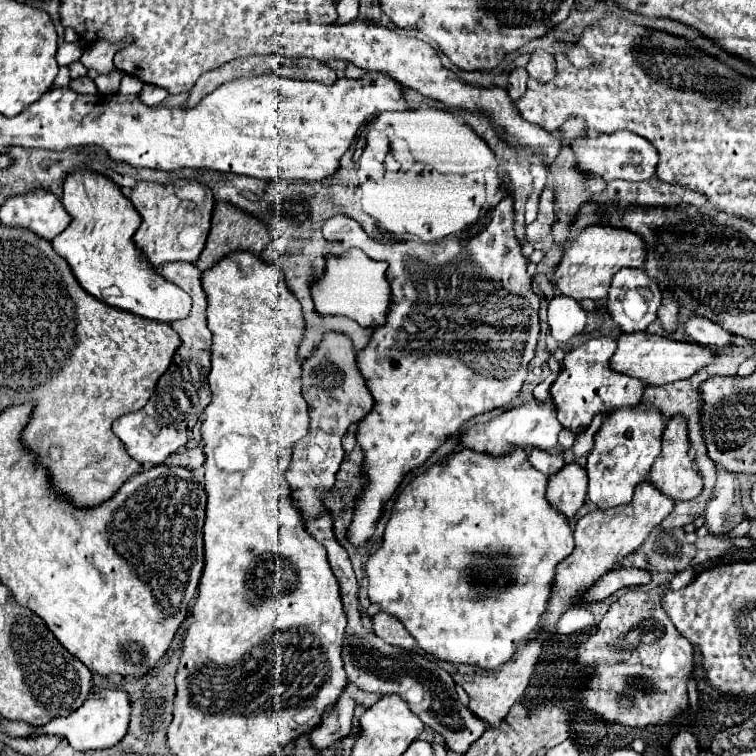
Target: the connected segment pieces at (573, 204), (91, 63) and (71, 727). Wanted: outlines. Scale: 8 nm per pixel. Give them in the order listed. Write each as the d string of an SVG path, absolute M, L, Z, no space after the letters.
M562 153L558 165L554 165L554 169L550 171L554 175L556 215L558 215L552 235L556 245L566 245L566 229L570 223L570 215L576 215L578 207L584 201L590 201L596 193L602 193L606 183L600 181L600 177L590 177L588 181L584 181L574 169L574 157L570 157L570 153Z
M96 41L96 43L92 43L92 45L84 51L84 55L82 55L80 61L82 61L86 67L92 67L92 69L96 69L96 71L100 71L100 73L108 73L108 71L114 69L112 57L116 55L116 51L118 51L118 49L114 49L114 45L112 45L110 41Z
M104 689L90 699L84 701L80 709L66 717L54 717L50 723L36 729L36 735L60 735L64 737L76 751L92 751L92 749L110 749L118 745L128 733L130 725L130 701L128 695L120 689Z

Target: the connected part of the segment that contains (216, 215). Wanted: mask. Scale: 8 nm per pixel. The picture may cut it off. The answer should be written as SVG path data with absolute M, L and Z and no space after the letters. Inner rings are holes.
M218 203L214 213L212 213L212 229L210 229L206 247L200 253L200 259L196 261L196 267L200 269L200 273L204 273L206 269L214 267L220 259L224 259L226 255L236 253L236 251L250 251L254 255L260 255L270 245L270 241L272 241L272 237L270 237L266 225L262 225L258 219L250 217L248 213L242 213L240 209L234 209L232 205ZM264 241L266 241L266 245L264 245Z

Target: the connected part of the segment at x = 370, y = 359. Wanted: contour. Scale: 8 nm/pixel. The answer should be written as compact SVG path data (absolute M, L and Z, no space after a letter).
M504 197L498 207L494 209L492 213L492 221L490 225L486 227L486 231L482 231L480 235L464 241L464 245L460 245L460 239L456 237L446 237L438 243L424 243L424 241L392 241L392 243L380 243L380 247L376 243L370 243L374 245L372 249L378 249L374 251L374 259L382 259L388 263L388 271L386 271L386 277L388 277L388 283L390 283L390 289L392 289L392 301L390 301L390 309L388 309L388 315L386 315L386 325L382 327L376 327L372 331L372 339L370 343L358 351L358 369L362 371L366 383L368 383L368 389L374 397L374 407L372 411L362 417L358 421L358 433L356 433L356 441L358 445L362 447L364 451L364 463L362 463L362 477L364 477L364 489L360 491L360 495L356 497L356 503L354 503L354 517L352 517L352 523L348 527L348 541L354 545L354 547L362 547L374 533L374 527L376 527L376 521L380 517L380 511L382 511L382 503L386 503L394 491L398 489L400 481L404 479L404 475L416 467L420 467L450 435L458 433L460 427L470 421L472 417L476 415L482 415L486 411L492 411L496 407L504 407L508 405L520 391L524 379L526 379L526 367L530 363L530 359L534 357L534 349L536 349L536 341L538 341L538 333L540 333L540 327L538 327L538 305L540 305L540 299L532 293L532 285L530 285L530 277L526 273L526 259L522 255L522 247L520 243L516 241L516 235L514 235L514 229L512 229L512 219L514 217L514 209L512 209L512 199L510 197Z

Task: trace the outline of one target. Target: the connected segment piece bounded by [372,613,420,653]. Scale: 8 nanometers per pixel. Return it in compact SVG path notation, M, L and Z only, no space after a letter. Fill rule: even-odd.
M378 613L372 619L372 629L378 637L382 637L390 645L398 645L398 647L414 651L414 653L420 651L420 647L416 645L414 637L408 633L408 629L402 625L402 621L398 621L396 617L392 617L388 613Z

